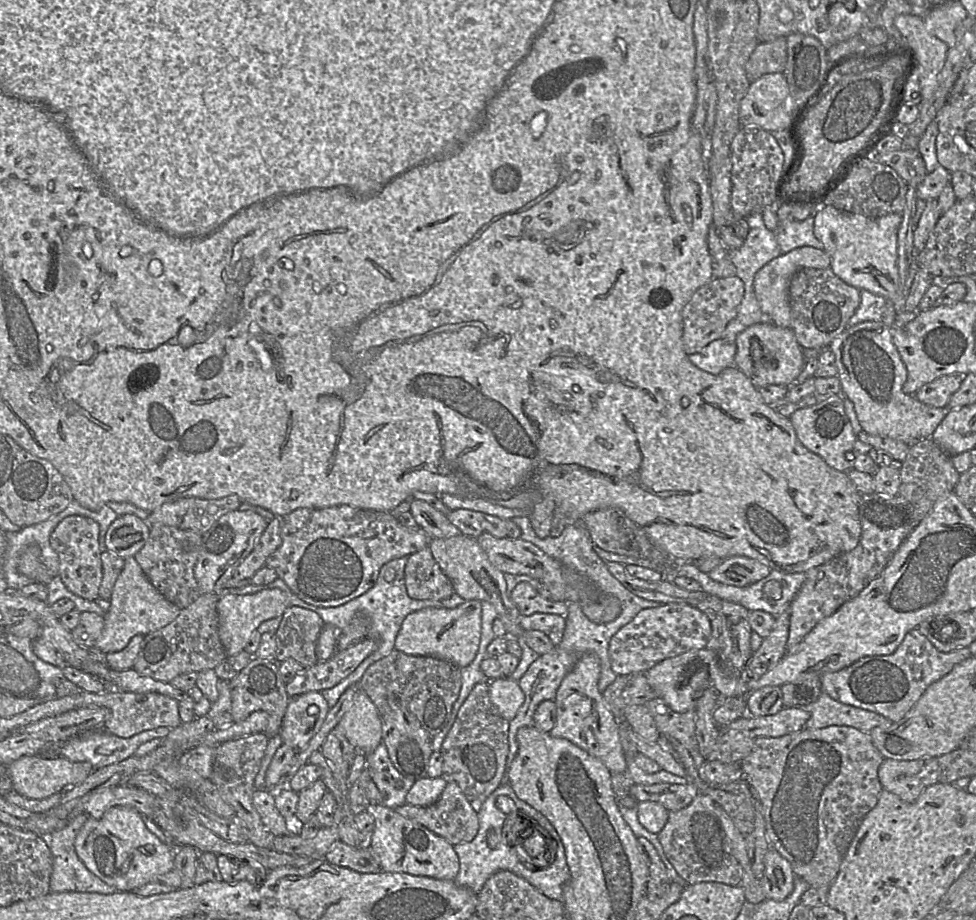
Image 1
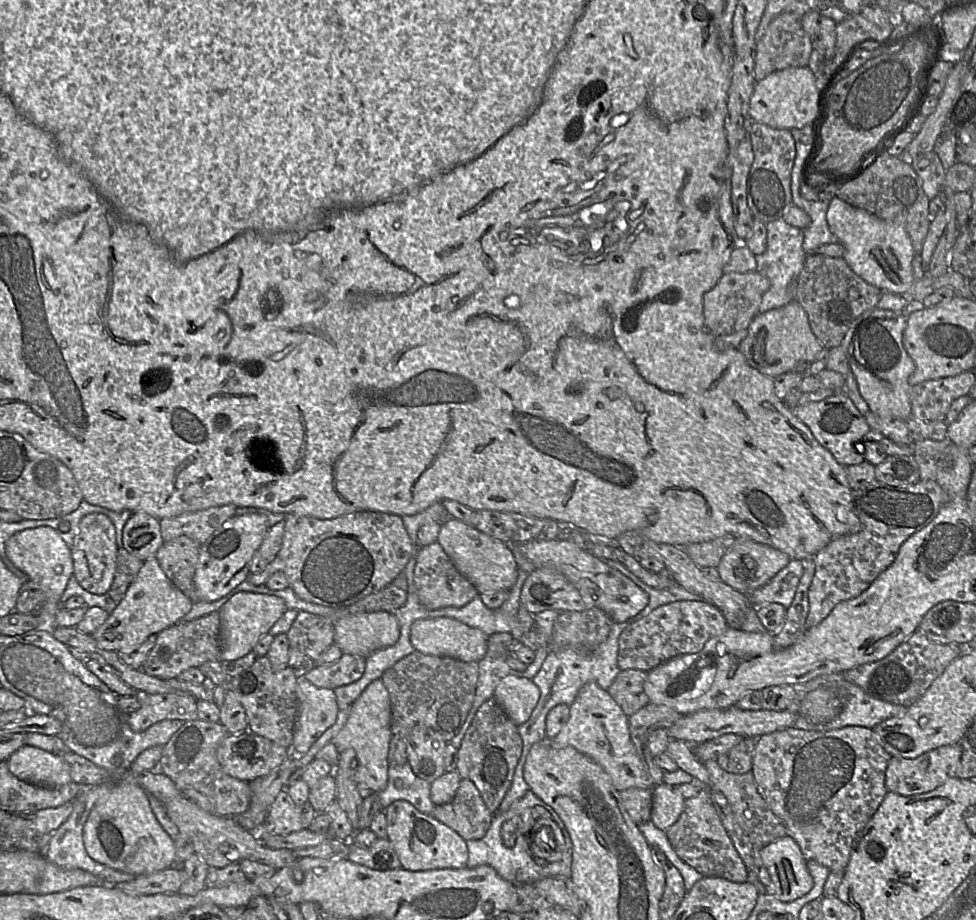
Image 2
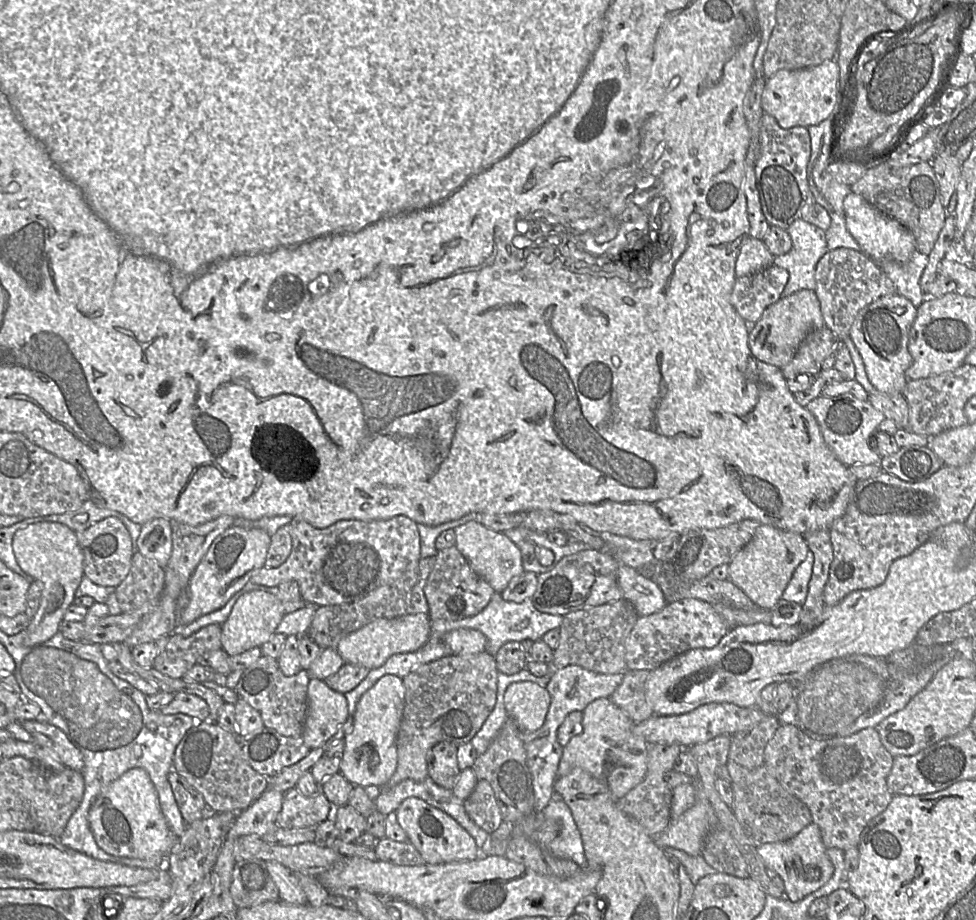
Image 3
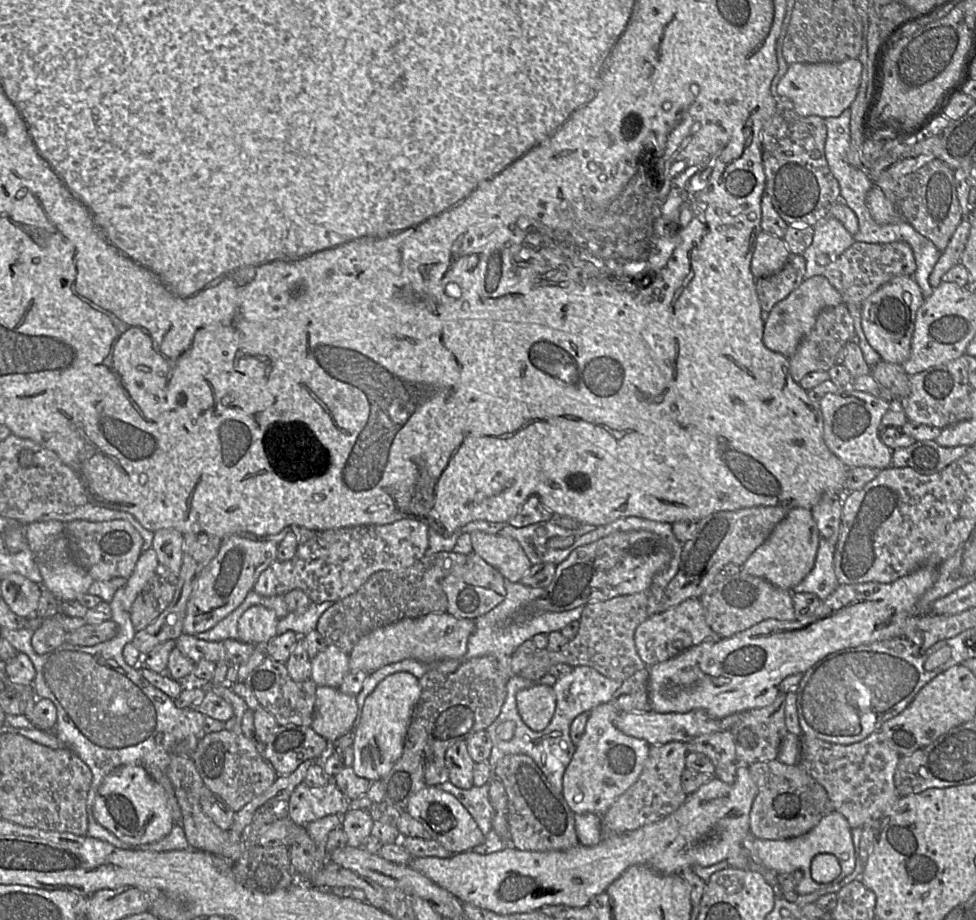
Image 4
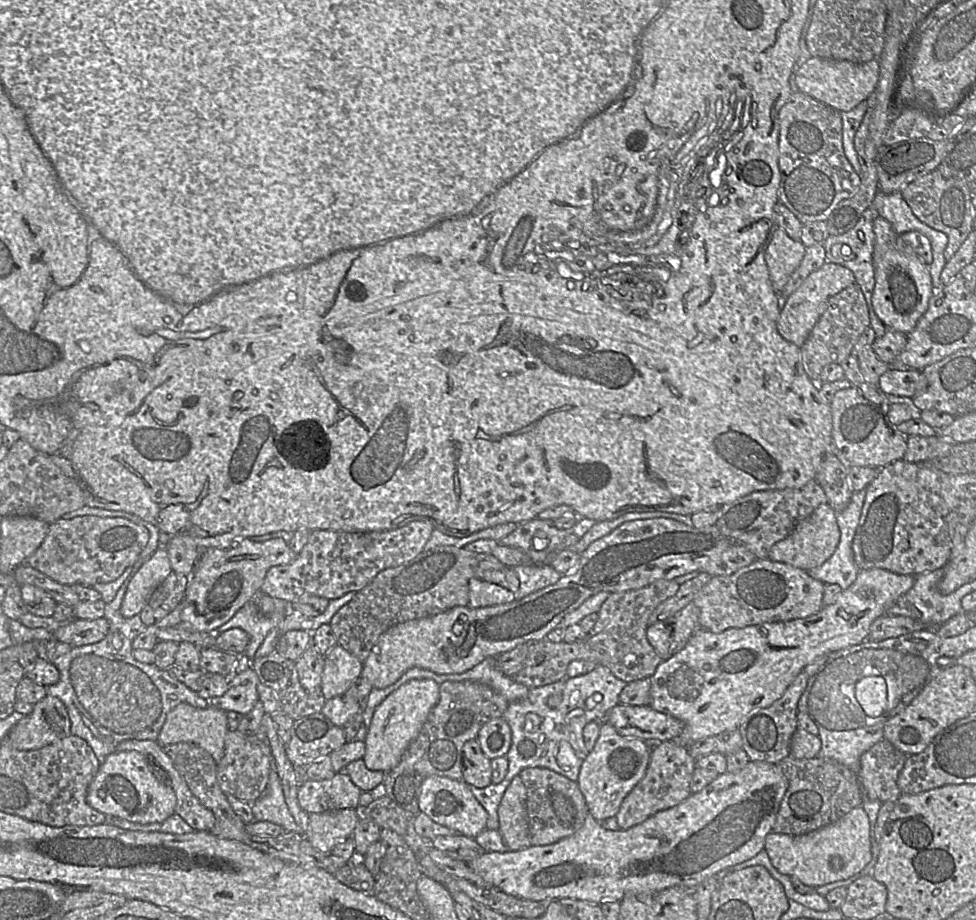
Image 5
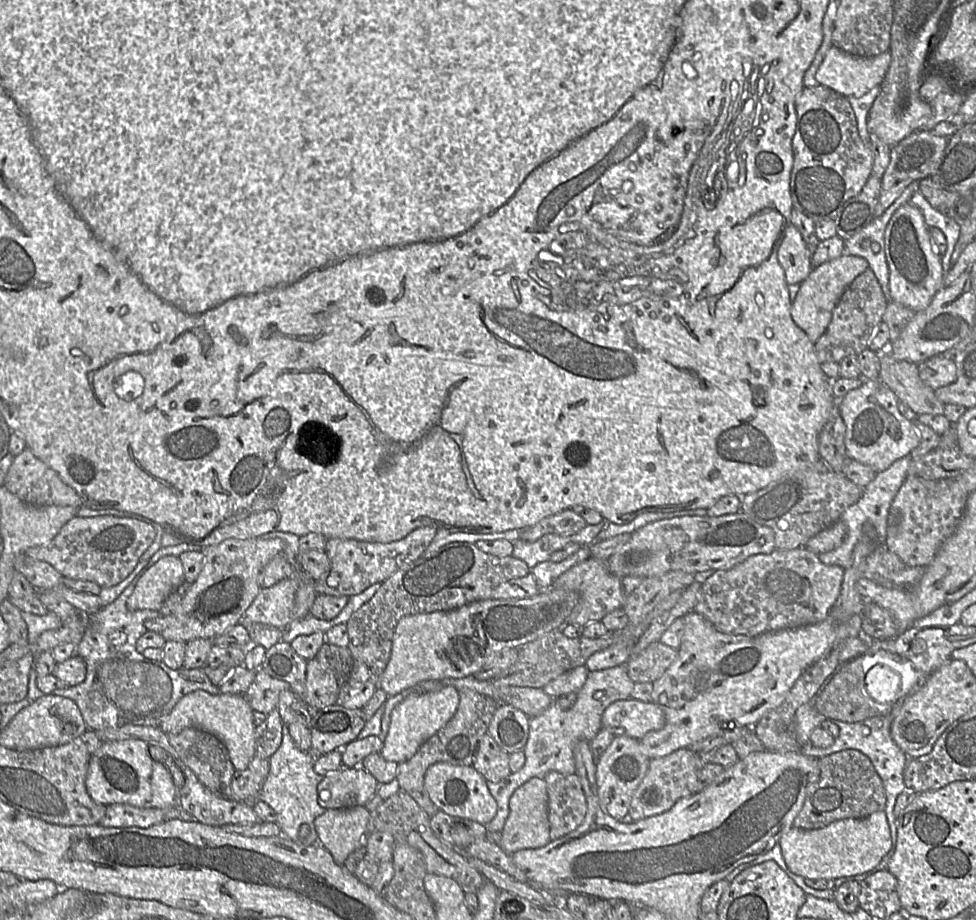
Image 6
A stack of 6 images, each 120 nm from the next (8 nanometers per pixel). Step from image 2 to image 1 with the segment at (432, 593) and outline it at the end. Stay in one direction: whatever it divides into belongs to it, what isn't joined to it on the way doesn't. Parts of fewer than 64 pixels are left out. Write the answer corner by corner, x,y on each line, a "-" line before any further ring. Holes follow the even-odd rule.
428,547
407,557
405,586
408,596
415,600
441,600
455,594

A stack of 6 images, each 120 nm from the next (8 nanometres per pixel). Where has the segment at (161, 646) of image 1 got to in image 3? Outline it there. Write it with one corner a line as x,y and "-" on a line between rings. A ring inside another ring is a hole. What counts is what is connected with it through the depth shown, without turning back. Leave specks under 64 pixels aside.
210,624
188,637
170,634
166,647
155,658
152,668
170,678
183,678
198,658
222,647
221,629
219,624

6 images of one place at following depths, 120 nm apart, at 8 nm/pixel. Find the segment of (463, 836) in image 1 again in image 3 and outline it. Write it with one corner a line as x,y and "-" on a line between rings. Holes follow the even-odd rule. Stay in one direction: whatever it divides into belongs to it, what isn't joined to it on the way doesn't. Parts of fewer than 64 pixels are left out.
478,780
472,793
464,800
464,808
472,821
489,834
503,821
493,788
486,780

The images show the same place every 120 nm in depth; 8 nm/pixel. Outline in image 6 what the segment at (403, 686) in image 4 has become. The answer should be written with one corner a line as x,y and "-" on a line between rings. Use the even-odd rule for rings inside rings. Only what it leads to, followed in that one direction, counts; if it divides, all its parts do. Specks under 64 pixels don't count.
445,686
435,692
408,695
391,712
389,730
380,751
382,757
398,764
410,759
424,742
455,715
459,700
459,690
453,686

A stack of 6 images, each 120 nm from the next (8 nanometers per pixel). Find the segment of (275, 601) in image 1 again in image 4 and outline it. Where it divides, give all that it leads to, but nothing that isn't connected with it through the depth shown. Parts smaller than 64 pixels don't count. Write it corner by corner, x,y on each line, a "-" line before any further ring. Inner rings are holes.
252,606
238,621
237,639
245,643
265,645
277,635
279,620
274,611
264,606

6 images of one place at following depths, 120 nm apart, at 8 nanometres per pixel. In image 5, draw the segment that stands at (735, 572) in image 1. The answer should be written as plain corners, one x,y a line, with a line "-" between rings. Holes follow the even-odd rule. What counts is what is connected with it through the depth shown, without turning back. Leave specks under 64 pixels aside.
827,503
821,504
811,515
799,521
786,538
775,543
767,558
810,571
821,566
832,556
839,544
840,536
837,513

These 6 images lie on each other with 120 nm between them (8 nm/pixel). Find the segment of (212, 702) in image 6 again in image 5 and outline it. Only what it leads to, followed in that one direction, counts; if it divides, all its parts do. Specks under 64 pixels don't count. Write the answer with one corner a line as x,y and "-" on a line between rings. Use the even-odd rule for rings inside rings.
187,703
176,706
166,717
158,735
161,746
190,742
205,749
218,763
224,754
228,713
216,708
196,708

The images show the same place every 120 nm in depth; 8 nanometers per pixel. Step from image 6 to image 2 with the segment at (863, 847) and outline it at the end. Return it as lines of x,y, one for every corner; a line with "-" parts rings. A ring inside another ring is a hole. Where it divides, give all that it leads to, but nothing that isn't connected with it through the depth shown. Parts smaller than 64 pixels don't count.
784,836
771,842
761,848
760,856
770,875
770,895
782,902
792,902
813,888
807,861
793,838

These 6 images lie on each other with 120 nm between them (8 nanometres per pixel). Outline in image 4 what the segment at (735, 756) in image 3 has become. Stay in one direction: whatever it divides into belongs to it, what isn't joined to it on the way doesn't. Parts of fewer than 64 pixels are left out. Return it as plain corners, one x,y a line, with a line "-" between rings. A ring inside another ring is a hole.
780,692
771,705
743,712
741,719
731,728
737,763
749,765
777,759
782,741
788,733
785,724
785,703
786,693

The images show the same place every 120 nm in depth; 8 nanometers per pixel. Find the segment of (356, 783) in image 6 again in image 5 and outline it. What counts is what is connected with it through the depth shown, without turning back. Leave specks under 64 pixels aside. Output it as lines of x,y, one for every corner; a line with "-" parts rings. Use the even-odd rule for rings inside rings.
344,772
327,780
304,780
298,788
298,802
308,814
358,809
362,791

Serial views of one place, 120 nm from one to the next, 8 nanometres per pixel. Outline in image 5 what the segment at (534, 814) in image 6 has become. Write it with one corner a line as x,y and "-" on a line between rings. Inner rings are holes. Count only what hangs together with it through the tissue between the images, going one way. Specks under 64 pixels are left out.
517,775
510,782
499,804
498,831
508,850
515,851
531,846
526,796
526,788

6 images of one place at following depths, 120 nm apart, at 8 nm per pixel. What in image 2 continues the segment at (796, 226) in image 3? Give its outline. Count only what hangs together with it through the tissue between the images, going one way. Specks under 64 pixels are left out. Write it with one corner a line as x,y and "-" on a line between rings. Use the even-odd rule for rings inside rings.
782,219
766,224
767,247
764,253
756,255
756,272
770,281
770,288
762,297
759,313
776,309
795,300
796,280
803,269
808,254
803,249
803,230
789,225

